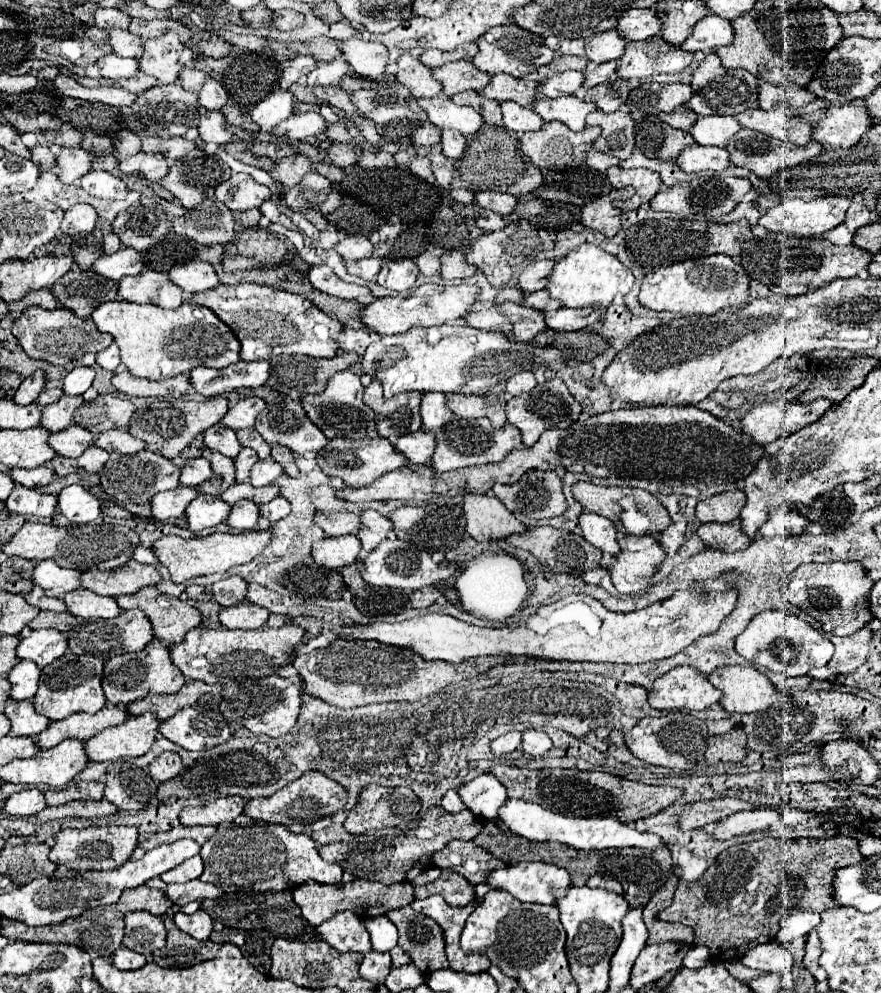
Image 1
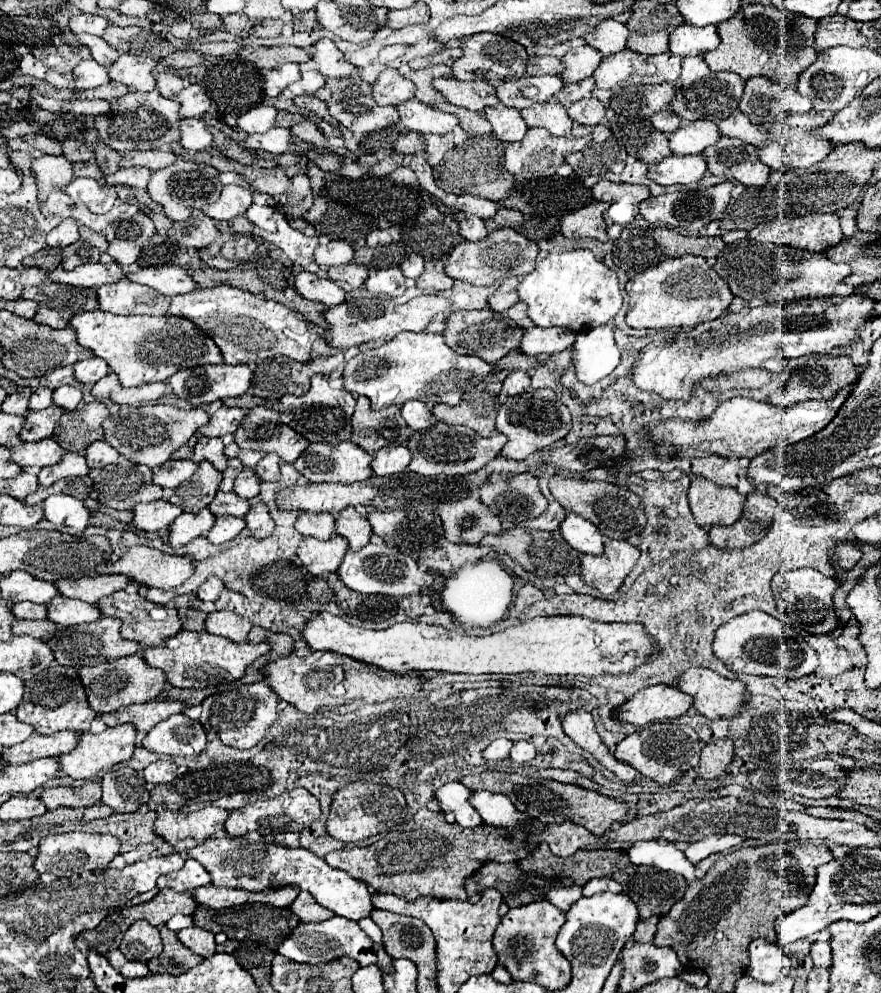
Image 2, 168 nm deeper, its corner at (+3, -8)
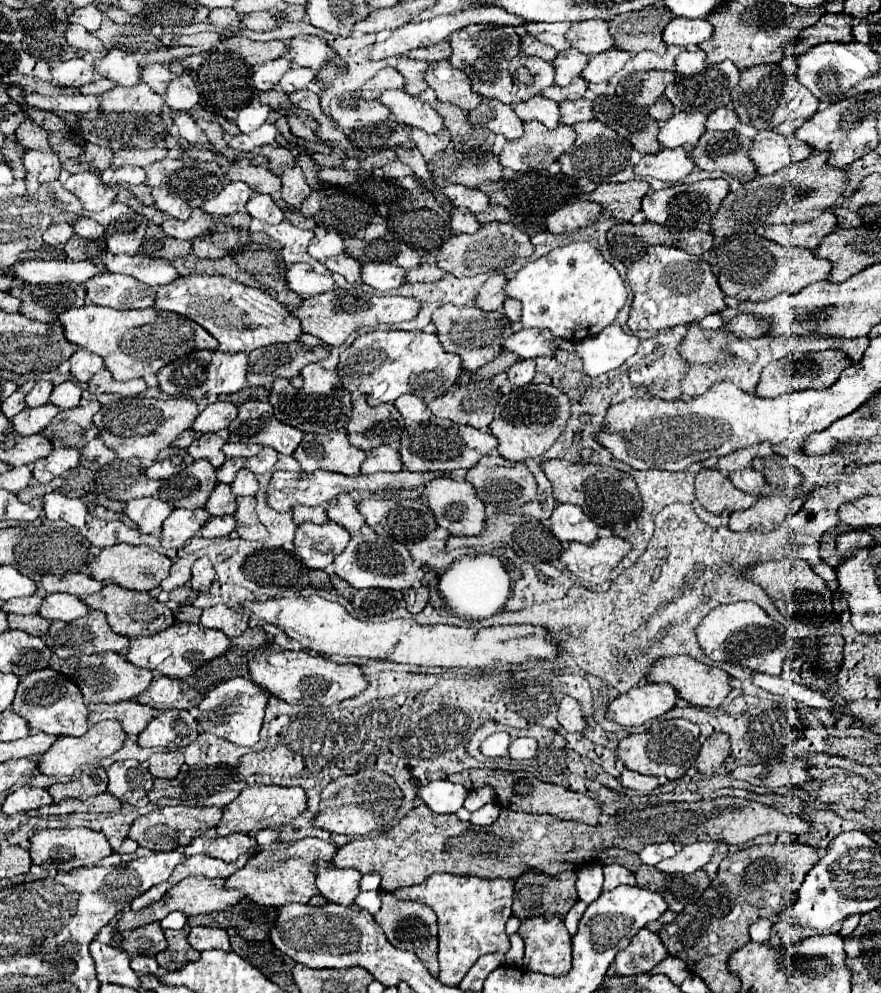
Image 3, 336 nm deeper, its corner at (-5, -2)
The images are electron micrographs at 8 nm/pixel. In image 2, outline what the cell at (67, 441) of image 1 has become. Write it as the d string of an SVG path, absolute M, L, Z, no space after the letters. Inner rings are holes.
M52 438L34 442L34 444L20 442L16 446L10 446L10 450L12 450L14 462L22 468L54 466L54 462L60 462L60 458L66 454L66 450L62 450L62 446L58 446Z

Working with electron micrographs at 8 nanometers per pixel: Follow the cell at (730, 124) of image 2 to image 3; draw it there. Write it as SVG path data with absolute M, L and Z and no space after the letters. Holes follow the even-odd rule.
M728 106L714 110L706 120L708 130L736 130L738 124L740 124L738 114L734 112L734 108L728 108Z

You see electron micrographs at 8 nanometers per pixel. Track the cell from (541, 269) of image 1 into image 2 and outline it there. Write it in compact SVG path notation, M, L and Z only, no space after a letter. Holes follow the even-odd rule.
M506 278L500 288L488 298L488 306L494 310L494 312L504 312L508 310L510 306L514 306L518 302L518 294L514 294L516 286L518 286L518 278Z

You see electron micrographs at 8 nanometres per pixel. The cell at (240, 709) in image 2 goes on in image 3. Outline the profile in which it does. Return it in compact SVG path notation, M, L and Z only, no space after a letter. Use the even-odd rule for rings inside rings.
M252 680L224 682L224 686L214 688L208 694L208 700L204 700L198 706L200 708L198 724L204 732L210 732L210 734L224 738L224 740L230 740L238 746L252 748L260 740L260 728L262 728L268 698L270 698L270 694L266 690L262 690L262 686L254 684Z

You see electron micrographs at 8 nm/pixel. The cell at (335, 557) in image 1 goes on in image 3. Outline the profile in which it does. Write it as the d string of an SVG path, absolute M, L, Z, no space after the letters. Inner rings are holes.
M306 522L296 528L294 536L294 552L298 558L314 570L324 570L334 562L334 556L346 548L350 534L344 526L326 522L324 526Z

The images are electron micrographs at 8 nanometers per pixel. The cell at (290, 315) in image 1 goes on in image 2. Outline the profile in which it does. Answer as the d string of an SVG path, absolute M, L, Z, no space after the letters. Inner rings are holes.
M220 284L214 288L198 288L188 294L178 294L170 300L168 314L188 318L204 330L220 348L226 364L256 364L272 356L288 356L298 362L310 360L310 348L318 340L318 330L312 322L300 318L286 306L264 300L256 294Z

